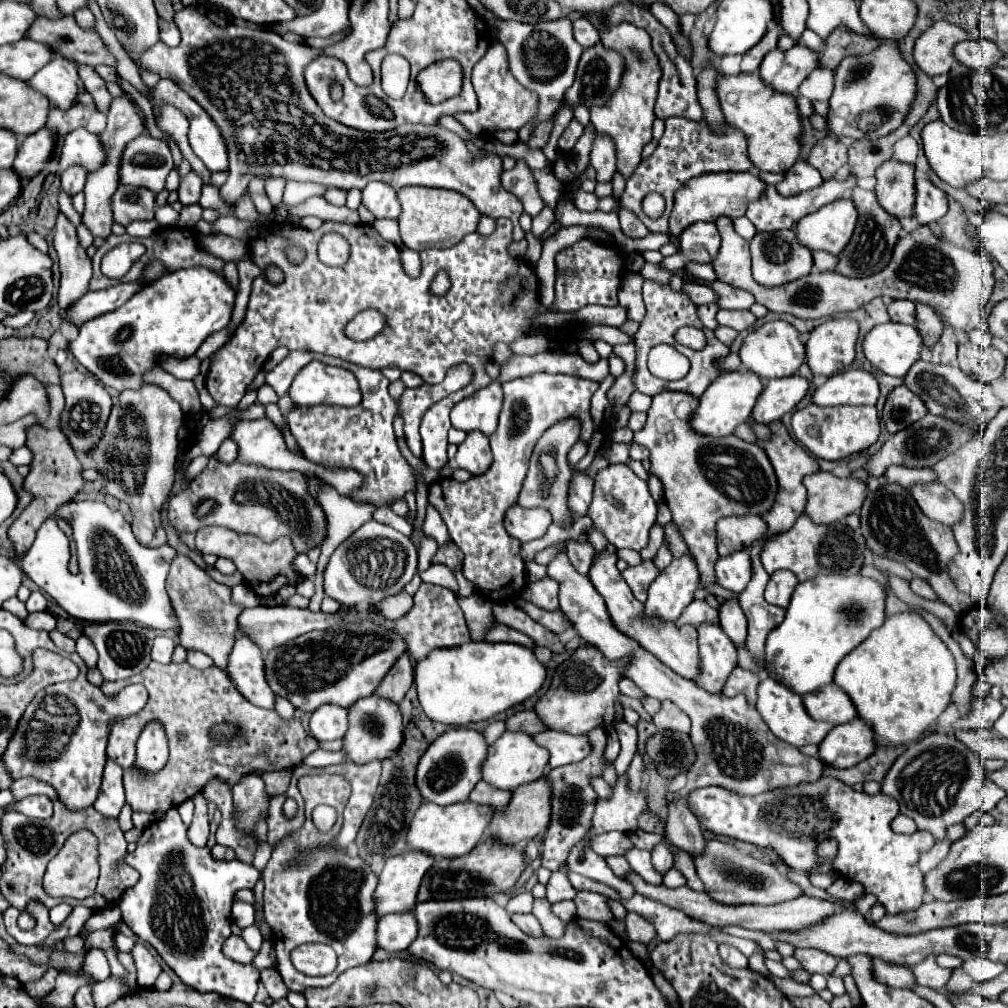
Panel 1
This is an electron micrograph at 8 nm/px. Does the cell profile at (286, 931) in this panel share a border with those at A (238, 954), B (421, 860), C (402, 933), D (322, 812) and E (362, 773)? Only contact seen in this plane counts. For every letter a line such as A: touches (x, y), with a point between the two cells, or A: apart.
A: apart
B: touches (372, 897)
C: touches (374, 933)
D: touches (316, 824)
E: touches (343, 810)

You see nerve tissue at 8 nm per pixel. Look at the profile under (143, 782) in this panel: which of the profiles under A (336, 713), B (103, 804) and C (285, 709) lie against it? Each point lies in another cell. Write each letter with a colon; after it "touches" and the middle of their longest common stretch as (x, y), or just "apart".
A: touches (312, 736)
B: touches (122, 777)
C: touches (281, 717)

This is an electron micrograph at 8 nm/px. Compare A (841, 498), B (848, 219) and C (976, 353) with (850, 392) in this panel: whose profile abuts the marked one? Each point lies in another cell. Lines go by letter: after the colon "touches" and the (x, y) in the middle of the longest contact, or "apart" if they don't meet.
A: apart
B: apart
C: apart

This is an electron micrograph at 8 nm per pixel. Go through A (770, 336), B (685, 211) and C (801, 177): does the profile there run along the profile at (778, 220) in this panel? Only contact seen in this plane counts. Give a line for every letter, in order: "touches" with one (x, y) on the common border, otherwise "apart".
A: apart
B: touches (755, 199)
C: touches (797, 193)

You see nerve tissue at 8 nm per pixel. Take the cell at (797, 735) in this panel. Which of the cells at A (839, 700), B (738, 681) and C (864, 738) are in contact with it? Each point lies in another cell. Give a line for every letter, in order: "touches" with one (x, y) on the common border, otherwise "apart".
A: touches (812, 717)
B: touches (755, 691)
C: touches (825, 735)

